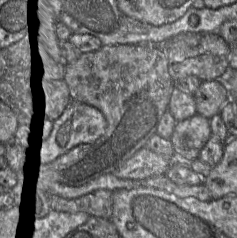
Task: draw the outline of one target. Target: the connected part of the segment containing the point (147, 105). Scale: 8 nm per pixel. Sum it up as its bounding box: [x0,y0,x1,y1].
[28,43,174,187]

